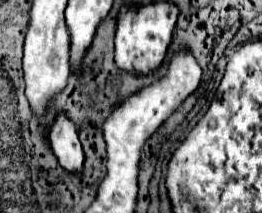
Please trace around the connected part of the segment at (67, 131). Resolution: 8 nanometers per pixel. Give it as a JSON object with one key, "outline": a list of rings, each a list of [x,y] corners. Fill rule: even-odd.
{"outline":[[[58,116],[54,126],[50,128],[48,138],[54,150],[54,156],[58,158],[58,164],[70,174],[82,174],[84,150],[78,140],[76,126],[66,116]]]}

